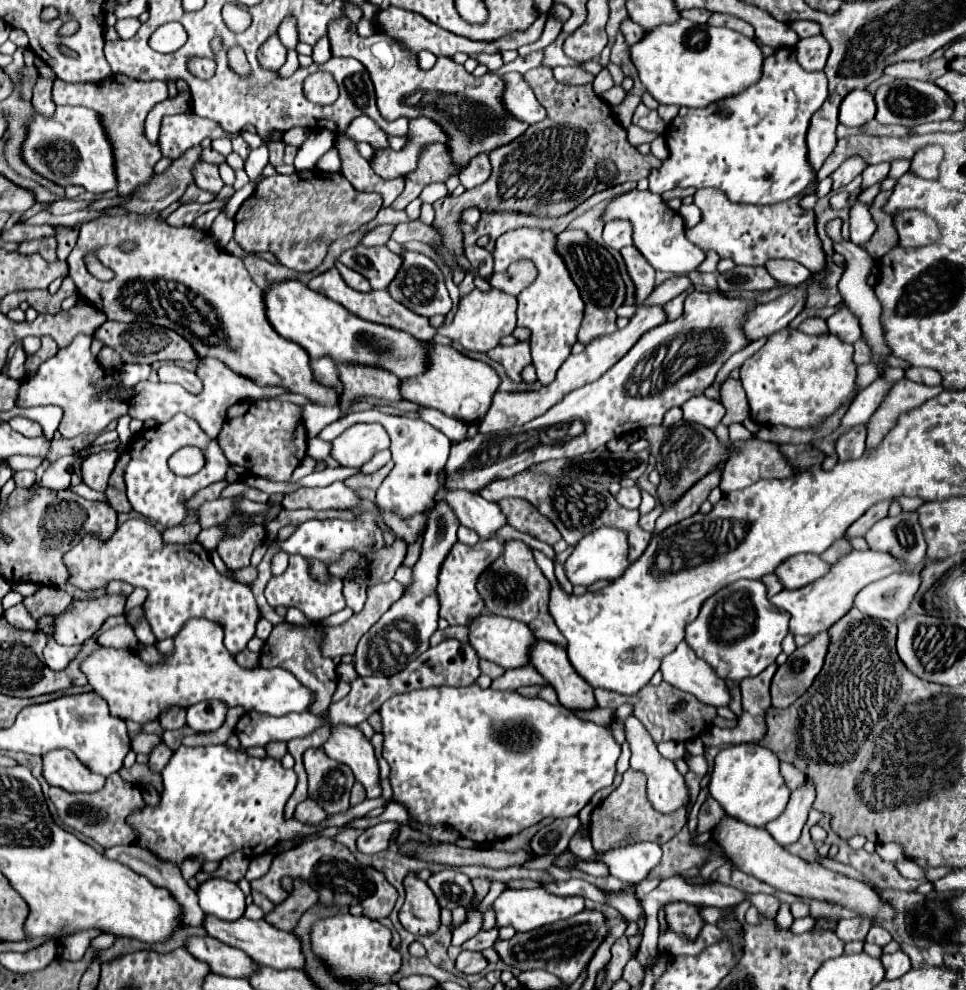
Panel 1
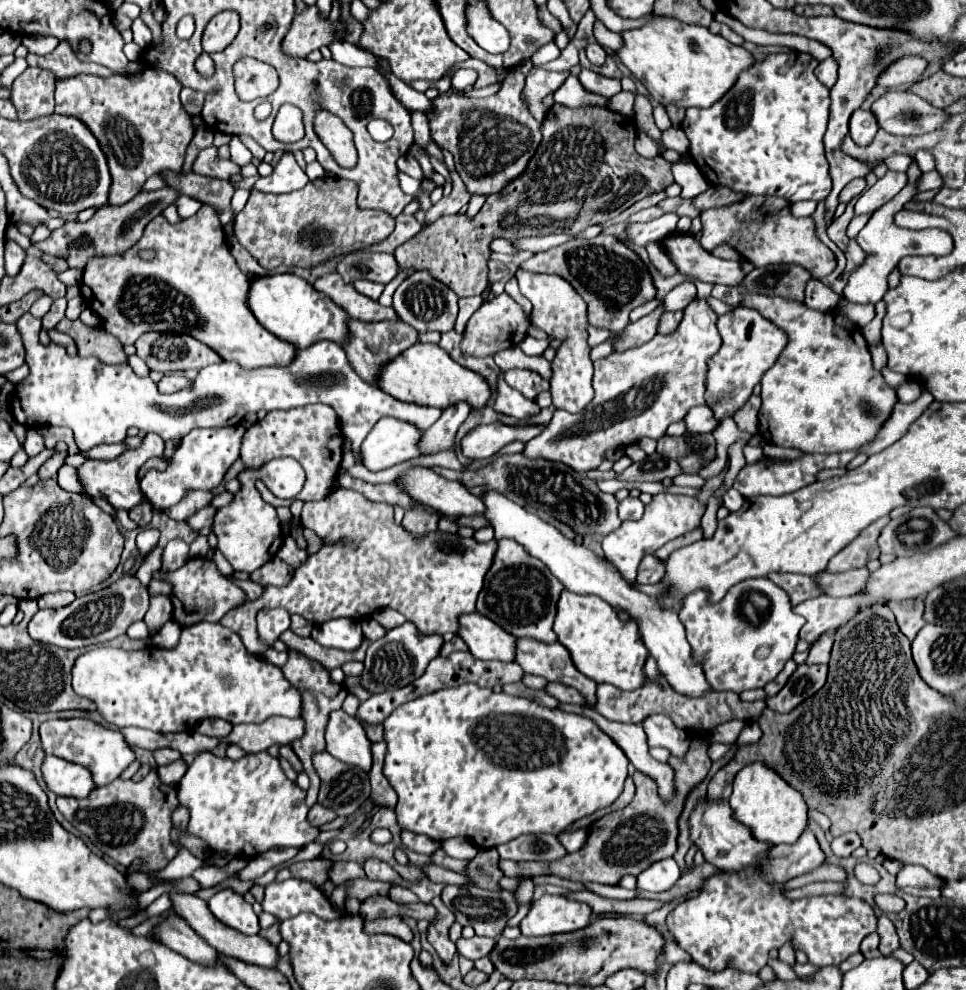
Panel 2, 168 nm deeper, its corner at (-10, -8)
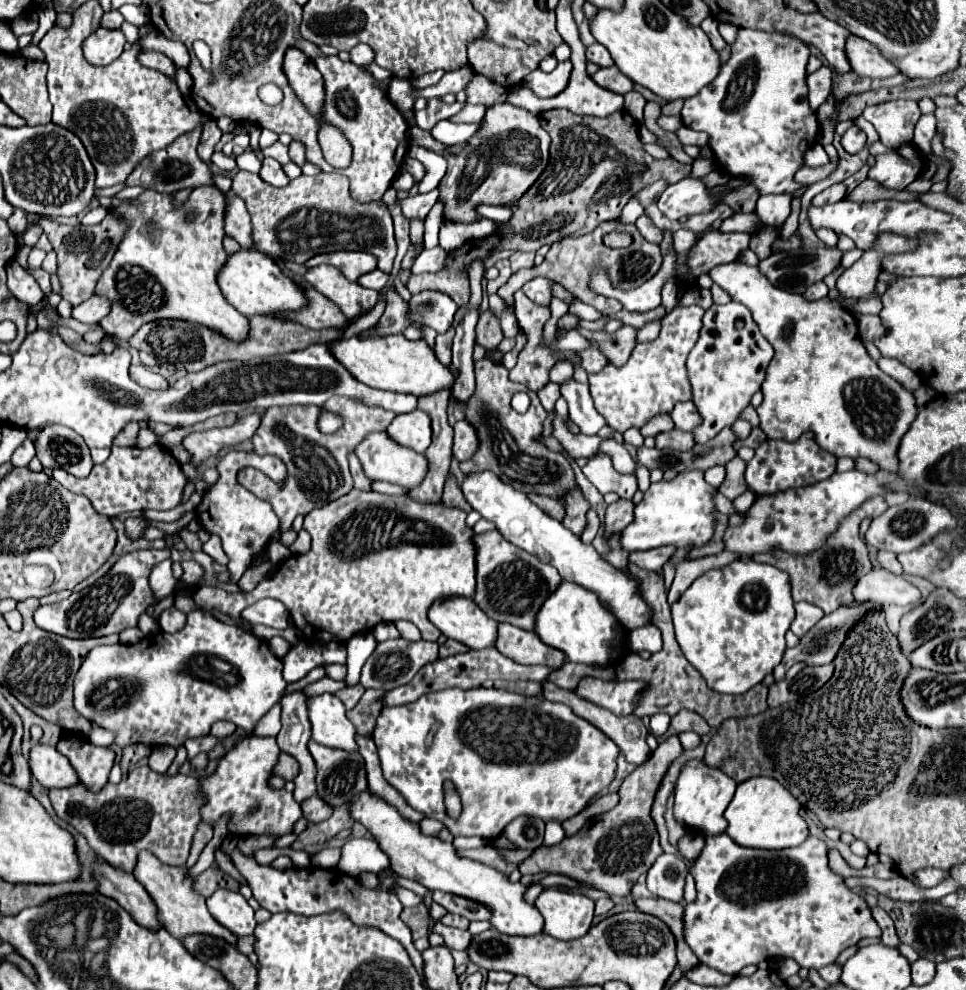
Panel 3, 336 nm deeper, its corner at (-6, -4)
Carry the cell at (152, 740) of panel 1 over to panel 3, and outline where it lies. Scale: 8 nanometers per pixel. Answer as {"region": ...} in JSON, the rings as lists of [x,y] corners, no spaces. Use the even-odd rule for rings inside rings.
{"region":[[[156,746],[156,748],[152,750],[150,758],[148,758],[148,766],[150,766],[154,772],[164,774],[164,772],[170,768],[174,756],[176,756],[176,750],[174,750],[172,746]]]}

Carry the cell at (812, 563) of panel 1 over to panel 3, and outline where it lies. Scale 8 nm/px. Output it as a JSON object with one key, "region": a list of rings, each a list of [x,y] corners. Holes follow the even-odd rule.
{"region":[[[874,568],[870,574],[858,580],[858,584],[854,586],[854,598],[860,602],[874,600],[882,606],[910,606],[920,602],[920,590],[904,576],[896,576],[888,570]]]}

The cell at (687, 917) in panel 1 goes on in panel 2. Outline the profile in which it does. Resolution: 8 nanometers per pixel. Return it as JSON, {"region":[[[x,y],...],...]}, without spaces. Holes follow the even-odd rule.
{"region":[[[806,828],[806,832],[802,832],[800,840],[796,840],[794,844],[772,846],[768,858],[764,860],[764,868],[746,868],[746,870],[734,872],[734,874],[720,872],[720,874],[708,878],[702,886],[700,896],[690,898],[684,904],[678,904],[668,914],[666,928],[674,936],[674,940],[678,942],[678,946],[682,950],[686,950],[698,964],[702,964],[704,968],[714,970],[714,972],[730,966],[730,968],[738,968],[742,972],[756,974],[762,966],[766,966],[768,952],[772,948],[780,948],[786,940],[792,940],[794,948],[804,950],[810,964],[814,964],[818,968],[820,966],[832,966],[832,964],[838,966],[848,956],[852,956],[860,950],[860,942],[864,940],[864,936],[868,936],[870,932],[876,930],[874,910],[864,900],[846,898],[846,896],[788,900],[788,898],[782,896],[780,886],[770,886],[772,882],[782,884],[790,878],[802,876],[802,874],[818,868],[822,862],[824,862],[824,854],[822,854],[814,834],[810,832],[810,828]]]}

